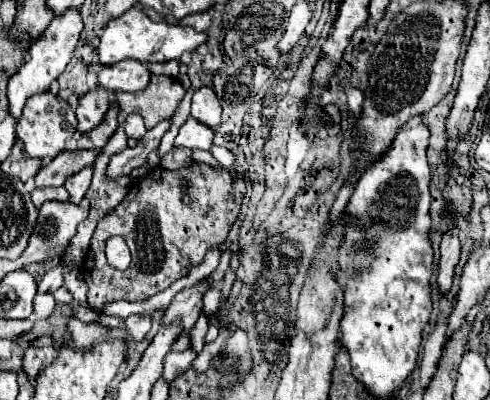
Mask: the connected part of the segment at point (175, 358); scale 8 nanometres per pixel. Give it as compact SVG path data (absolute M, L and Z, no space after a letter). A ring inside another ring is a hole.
M194 348L166 354L166 358L164 358L164 374L162 374L162 376L164 376L168 382L172 382L174 378L178 378L178 374L184 374L184 372L192 366L192 362L196 360L196 356L198 356L198 354L194 352Z

